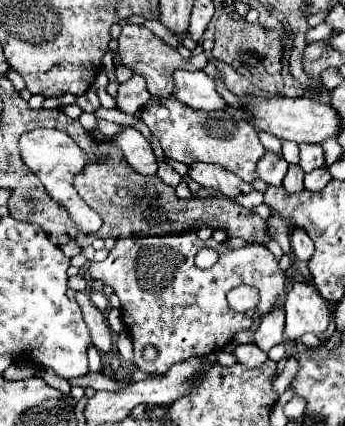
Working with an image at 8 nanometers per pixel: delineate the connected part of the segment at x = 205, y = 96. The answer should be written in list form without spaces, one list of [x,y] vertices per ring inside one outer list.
[[[176,71],[174,73],[176,83],[176,99],[186,103],[188,107],[202,109],[202,111],[222,111],[230,105],[224,101],[224,97],[216,91],[216,85],[210,77],[206,77],[202,71]]]

